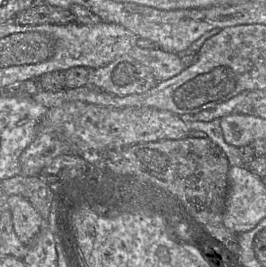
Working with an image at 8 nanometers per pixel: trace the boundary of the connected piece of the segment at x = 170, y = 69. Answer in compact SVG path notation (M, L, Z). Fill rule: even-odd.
M134 46L129 55L148 67L158 82L168 80L181 73L185 66L178 54L165 52L161 49L146 49Z

